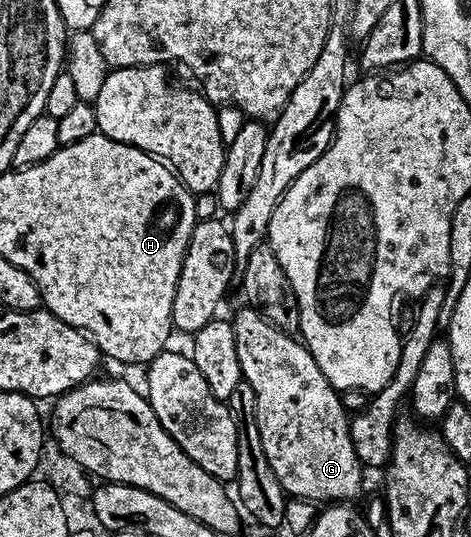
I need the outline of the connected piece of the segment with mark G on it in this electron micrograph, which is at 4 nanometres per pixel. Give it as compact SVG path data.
M251 310L238 312L236 319L234 318L234 322L232 323L232 328L236 333L236 340L238 341L238 359L242 365L242 373L244 374L243 382L248 383L250 389L254 389L254 393L256 394L258 433L262 433L262 449L266 449L266 461L270 461L270 469L274 469L274 477L278 477L282 489L289 496L301 495L304 499L328 499L324 501L352 501L348 499L358 498L360 495L360 486L364 483L364 475L362 473L364 471L362 470L358 453L355 452L354 441L351 440L351 429L349 427L350 415L344 408L341 392L335 391L330 385L330 381L326 381L322 369L318 369L314 357L299 338L293 337L287 331L280 331L273 323L265 319L259 310Z

